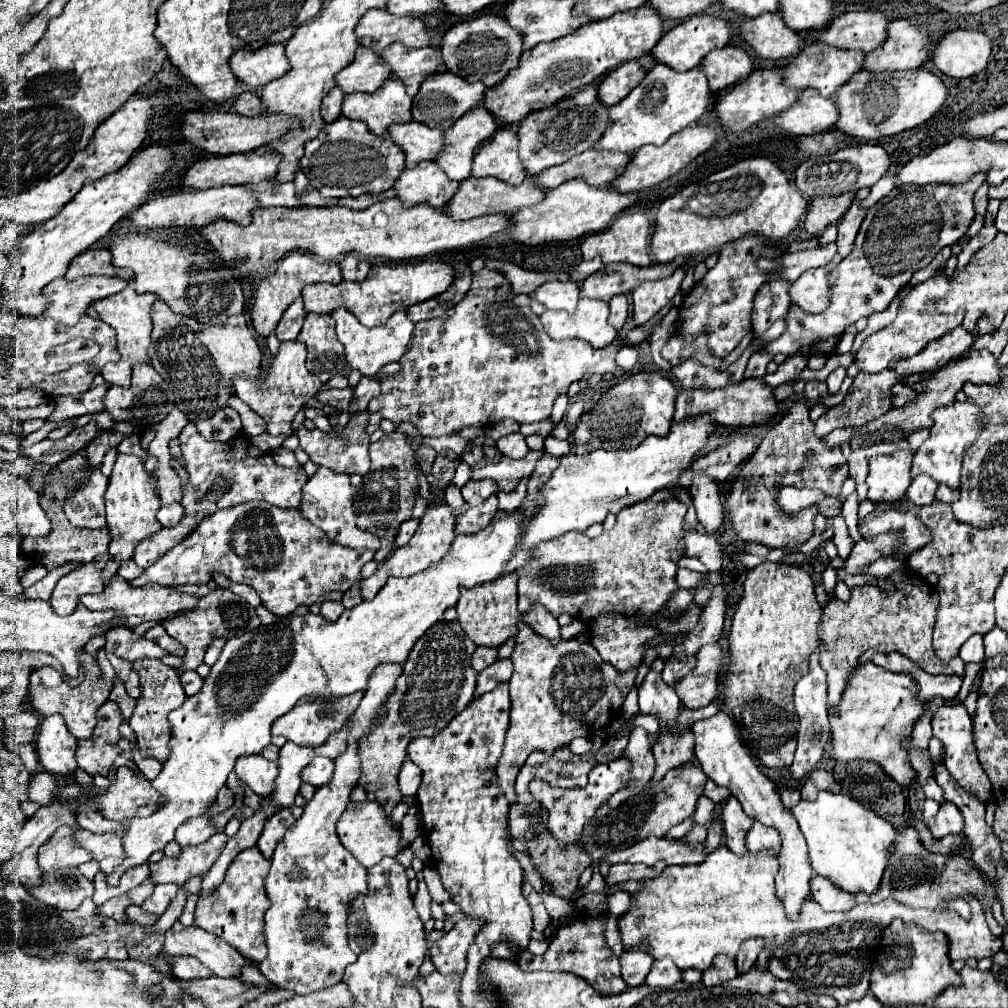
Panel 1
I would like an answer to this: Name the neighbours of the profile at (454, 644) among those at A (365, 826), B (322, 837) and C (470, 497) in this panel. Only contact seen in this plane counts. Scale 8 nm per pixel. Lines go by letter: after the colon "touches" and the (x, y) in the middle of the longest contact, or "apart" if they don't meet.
A: touches (384, 814)
B: touches (374, 724)
C: apart

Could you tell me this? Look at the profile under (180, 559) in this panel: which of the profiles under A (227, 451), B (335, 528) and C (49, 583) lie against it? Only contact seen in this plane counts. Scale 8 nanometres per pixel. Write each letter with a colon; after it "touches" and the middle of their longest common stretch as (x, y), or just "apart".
A: touches (193, 531)
B: touches (330, 536)
C: apart

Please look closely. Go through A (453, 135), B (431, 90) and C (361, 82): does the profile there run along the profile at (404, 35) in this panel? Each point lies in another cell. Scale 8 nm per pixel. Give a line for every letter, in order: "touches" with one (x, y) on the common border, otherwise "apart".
A: apart
B: apart
C: touches (371, 48)

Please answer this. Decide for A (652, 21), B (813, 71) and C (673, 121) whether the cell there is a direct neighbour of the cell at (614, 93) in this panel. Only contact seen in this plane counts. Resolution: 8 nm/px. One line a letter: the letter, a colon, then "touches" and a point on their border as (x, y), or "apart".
A: touches (619, 65)
B: apart
C: touches (630, 90)

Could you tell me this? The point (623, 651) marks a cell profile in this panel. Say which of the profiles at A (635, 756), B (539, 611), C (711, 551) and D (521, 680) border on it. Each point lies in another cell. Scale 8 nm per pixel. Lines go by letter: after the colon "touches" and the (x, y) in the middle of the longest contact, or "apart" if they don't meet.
A: apart
B: touches (545, 608)
C: touches (681, 543)
D: touches (605, 661)

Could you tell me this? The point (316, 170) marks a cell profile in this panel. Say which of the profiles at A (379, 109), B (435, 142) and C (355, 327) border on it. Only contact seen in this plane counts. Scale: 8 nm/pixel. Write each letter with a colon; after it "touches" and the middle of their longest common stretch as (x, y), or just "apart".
A: touches (366, 126)
B: touches (399, 148)
C: apart

